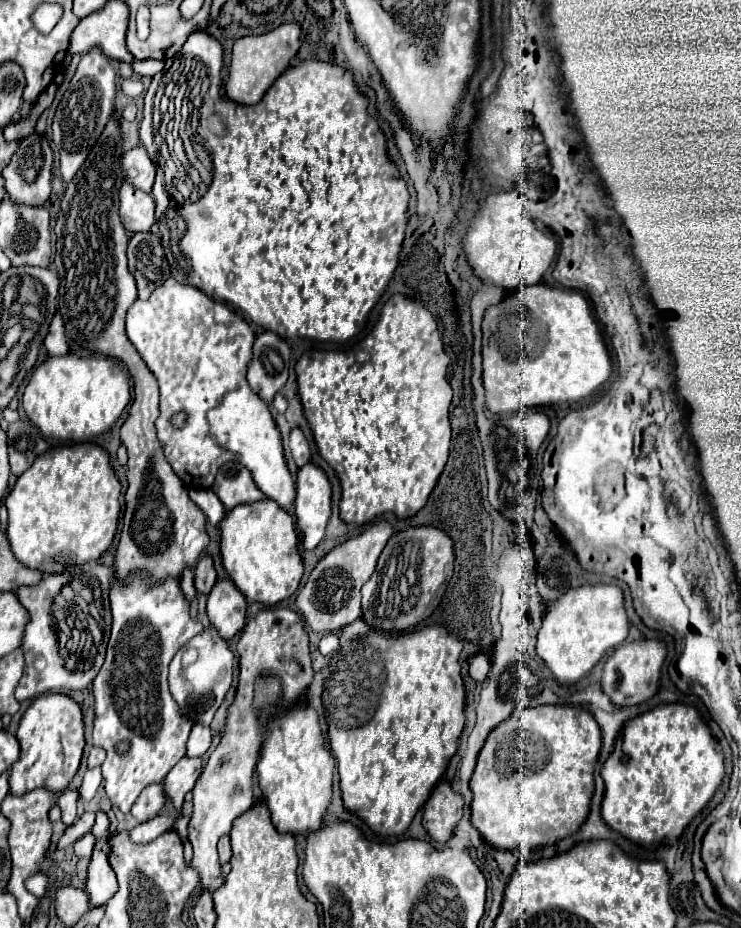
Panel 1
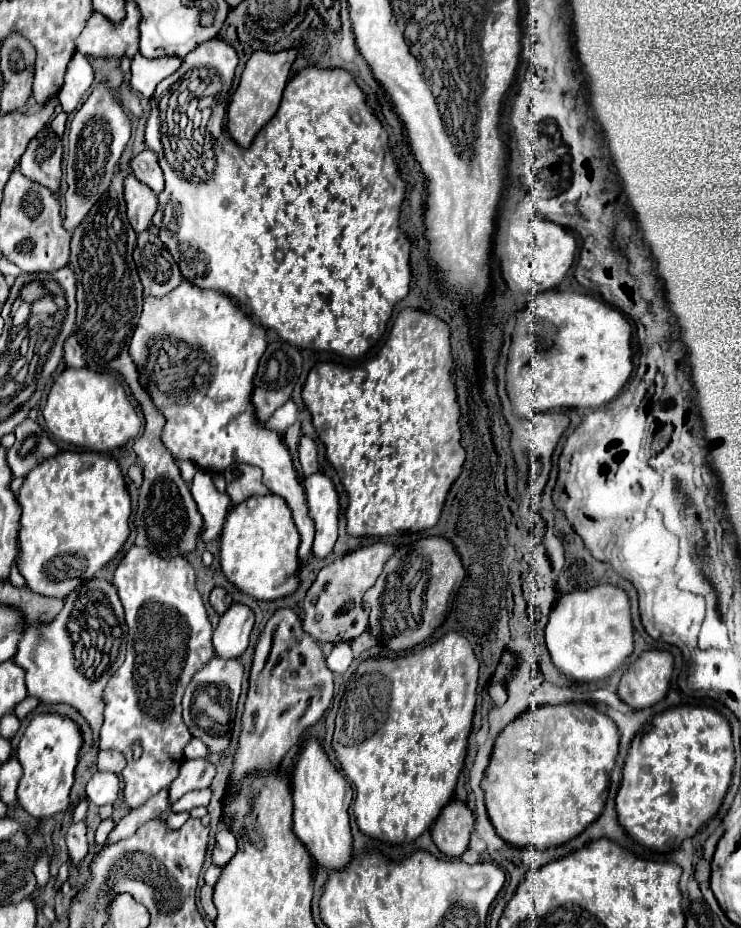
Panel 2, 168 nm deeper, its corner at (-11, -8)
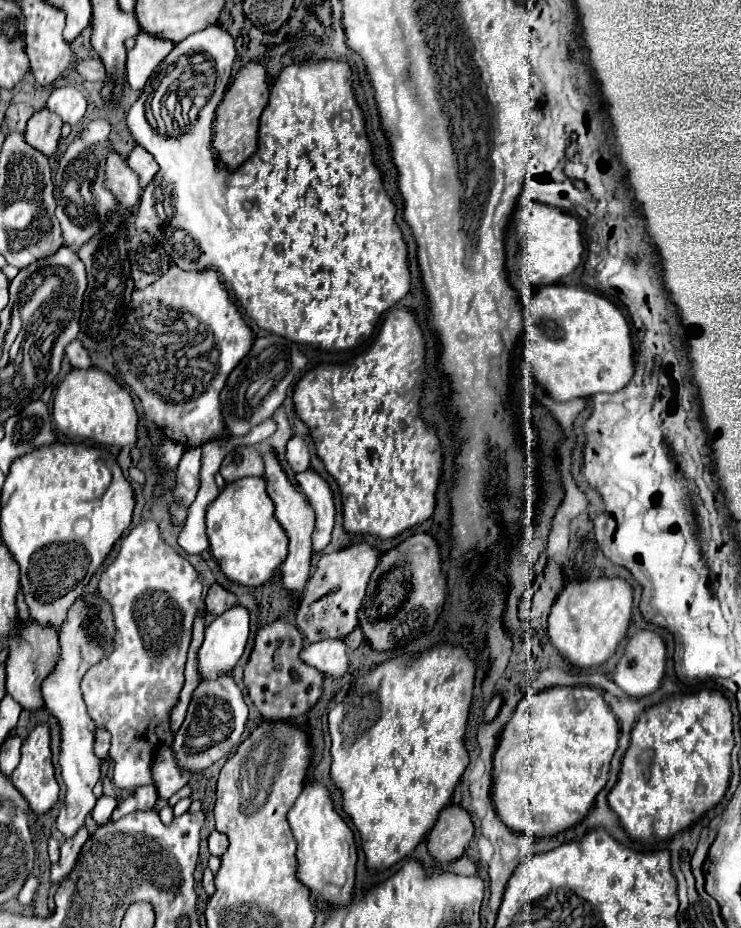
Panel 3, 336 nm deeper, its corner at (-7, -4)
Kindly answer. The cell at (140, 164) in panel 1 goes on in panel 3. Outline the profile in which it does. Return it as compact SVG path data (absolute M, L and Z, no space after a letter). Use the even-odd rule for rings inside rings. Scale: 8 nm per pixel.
M137 145L129 157L127 157L129 167L137 173L139 177L139 185L145 189L145 185L155 177L157 173L157 161L153 159L153 155L149 151L145 151L141 145Z

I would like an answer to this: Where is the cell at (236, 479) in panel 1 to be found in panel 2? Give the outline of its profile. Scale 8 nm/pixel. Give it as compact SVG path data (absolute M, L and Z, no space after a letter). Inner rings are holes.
M233 463L225 469L227 495L231 497L231 505L239 505L253 495L267 495L269 489L261 481L261 471L251 465Z

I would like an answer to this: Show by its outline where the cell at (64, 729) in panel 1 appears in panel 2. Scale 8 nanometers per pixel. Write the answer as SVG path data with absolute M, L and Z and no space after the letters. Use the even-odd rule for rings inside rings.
M41 713L31 719L17 747L17 759L23 767L23 777L17 789L17 801L29 815L37 819L47 819L55 813L69 809L69 793L75 781L75 769L79 763L81 747L83 733L73 719L59 713Z

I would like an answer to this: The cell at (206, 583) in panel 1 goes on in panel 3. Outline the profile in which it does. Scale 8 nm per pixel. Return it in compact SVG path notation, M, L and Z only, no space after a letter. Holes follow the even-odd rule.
M215 583L215 585L209 589L207 597L205 597L205 605L207 605L207 611L209 611L209 613L221 615L221 613L225 613L227 609L231 609L231 607L237 605L237 597L235 597L231 591L227 591L225 587L221 587L219 583Z

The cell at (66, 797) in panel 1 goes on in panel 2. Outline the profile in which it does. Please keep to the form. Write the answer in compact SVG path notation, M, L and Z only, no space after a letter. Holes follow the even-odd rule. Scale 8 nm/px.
M79 821L79 823L73 823L67 831L67 847L69 847L69 855L71 855L71 861L73 863L79 863L85 855L87 855L87 837L85 837L85 821Z

